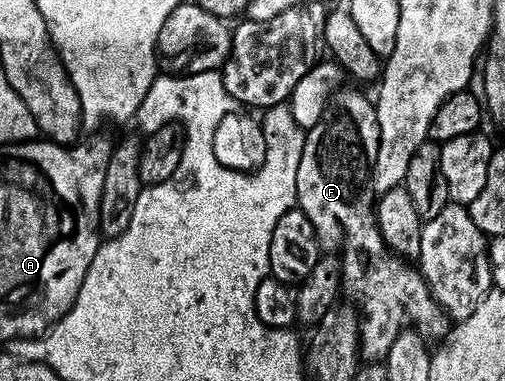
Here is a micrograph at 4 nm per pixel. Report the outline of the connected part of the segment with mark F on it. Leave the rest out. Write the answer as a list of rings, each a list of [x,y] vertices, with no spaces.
[[[342,89],[336,91],[336,93],[329,98],[329,102],[325,105],[325,112],[322,113],[321,118],[318,119],[315,126],[308,128],[307,134],[304,136],[301,145],[299,173],[297,174],[297,207],[307,217],[307,221],[311,221],[311,225],[317,234],[317,242],[321,244],[322,248],[329,253],[339,253],[339,262],[341,264],[341,289],[344,298],[359,312],[360,358],[365,361],[384,360],[386,353],[391,349],[391,343],[395,341],[395,337],[399,337],[399,333],[406,329],[417,331],[425,336],[426,340],[433,341],[433,339],[437,338],[437,340],[440,340],[451,327],[450,320],[447,318],[444,309],[433,300],[433,294],[429,291],[427,281],[422,277],[420,270],[418,270],[412,262],[406,261],[402,256],[390,251],[388,245],[385,243],[385,238],[381,236],[381,230],[377,227],[375,195],[371,190],[375,153],[379,153],[379,121],[377,120],[377,109],[374,100],[370,98],[370,96],[368,99],[367,96],[360,95],[357,91]]]

